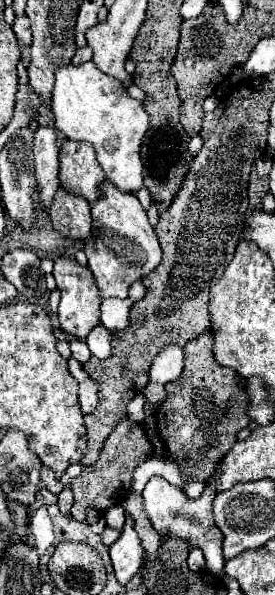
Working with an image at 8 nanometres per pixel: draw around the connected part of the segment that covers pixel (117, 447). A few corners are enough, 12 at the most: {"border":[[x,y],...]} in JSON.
{"border":[[123,419],[101,457],[71,481],[71,515],[123,503],[153,457],[141,423]]}

